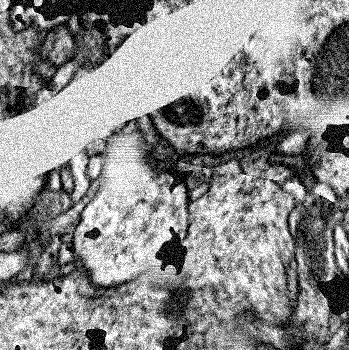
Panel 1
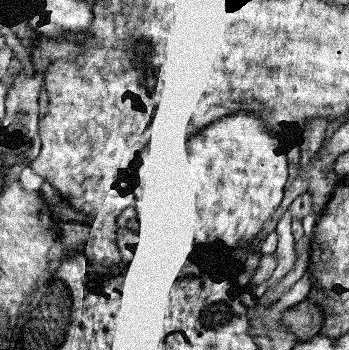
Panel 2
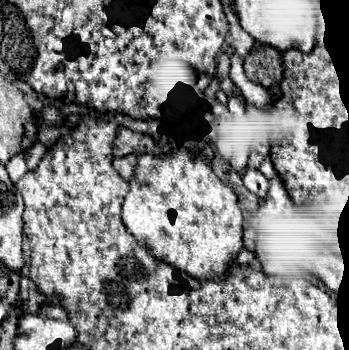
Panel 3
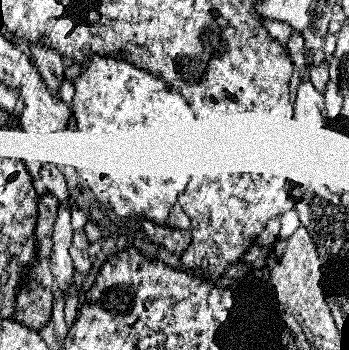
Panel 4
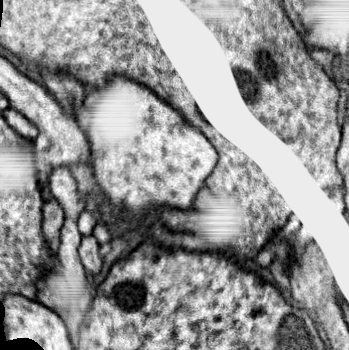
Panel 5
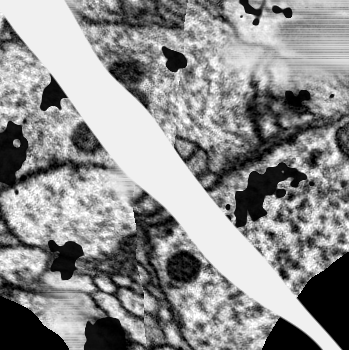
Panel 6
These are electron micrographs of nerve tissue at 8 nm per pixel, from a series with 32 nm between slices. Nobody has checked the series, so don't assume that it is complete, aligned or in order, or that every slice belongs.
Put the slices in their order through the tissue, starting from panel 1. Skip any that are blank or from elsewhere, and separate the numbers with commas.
1, 2, 3, 4, 5, 6

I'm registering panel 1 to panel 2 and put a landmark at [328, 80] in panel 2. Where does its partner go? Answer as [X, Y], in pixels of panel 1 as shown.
[19, 319]

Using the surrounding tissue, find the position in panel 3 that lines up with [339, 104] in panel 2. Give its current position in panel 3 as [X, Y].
[298, 285]

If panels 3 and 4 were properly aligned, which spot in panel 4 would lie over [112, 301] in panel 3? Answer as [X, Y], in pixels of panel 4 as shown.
[212, 32]

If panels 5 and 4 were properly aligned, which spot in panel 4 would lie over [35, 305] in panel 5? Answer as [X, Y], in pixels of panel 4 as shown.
[14, 327]

